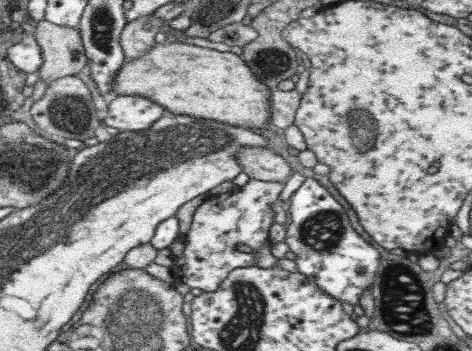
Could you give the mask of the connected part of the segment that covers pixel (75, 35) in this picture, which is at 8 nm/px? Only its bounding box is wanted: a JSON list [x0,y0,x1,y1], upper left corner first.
[31,19,88,84]

